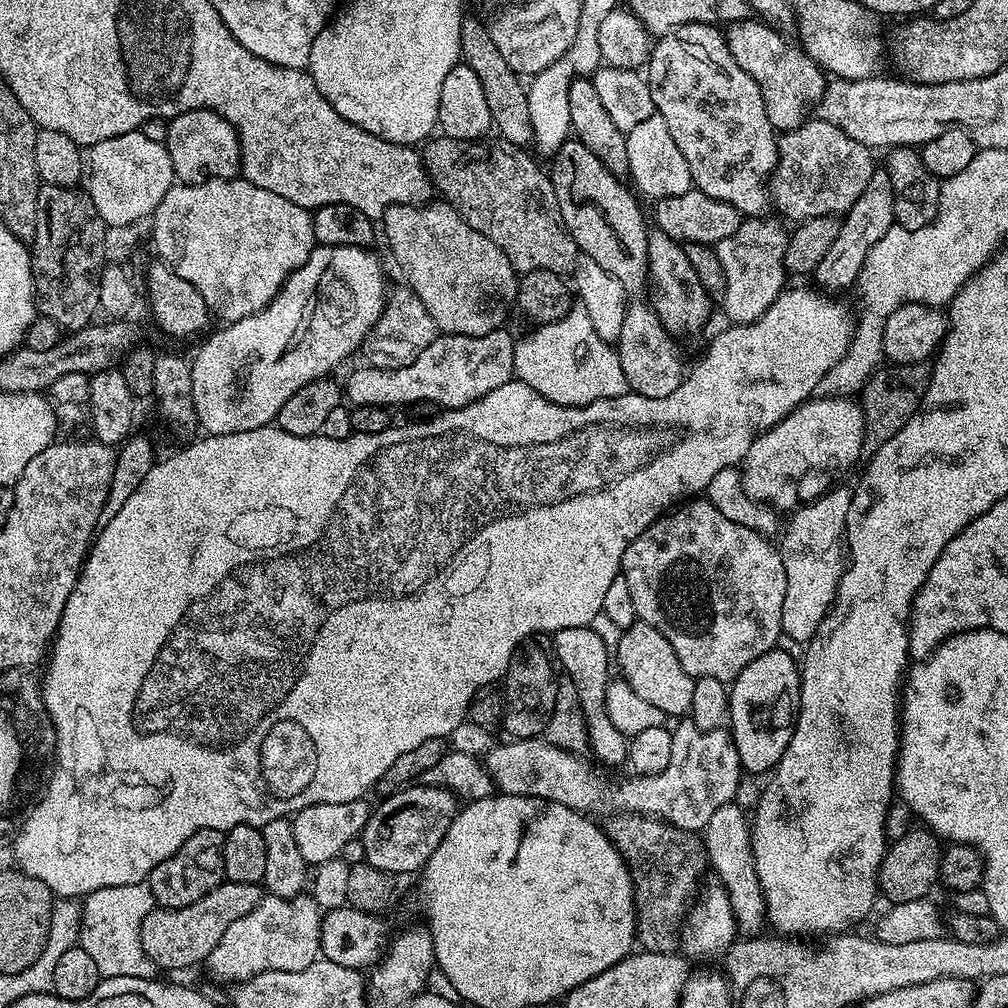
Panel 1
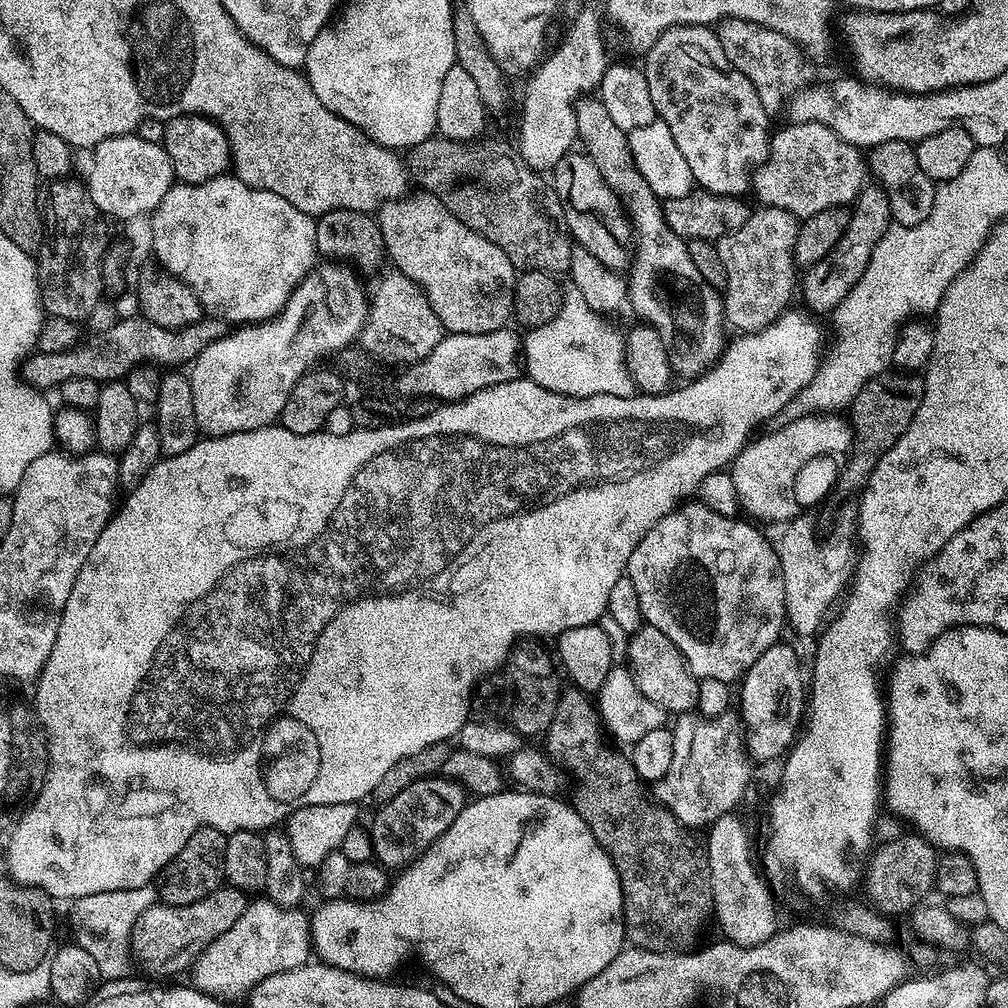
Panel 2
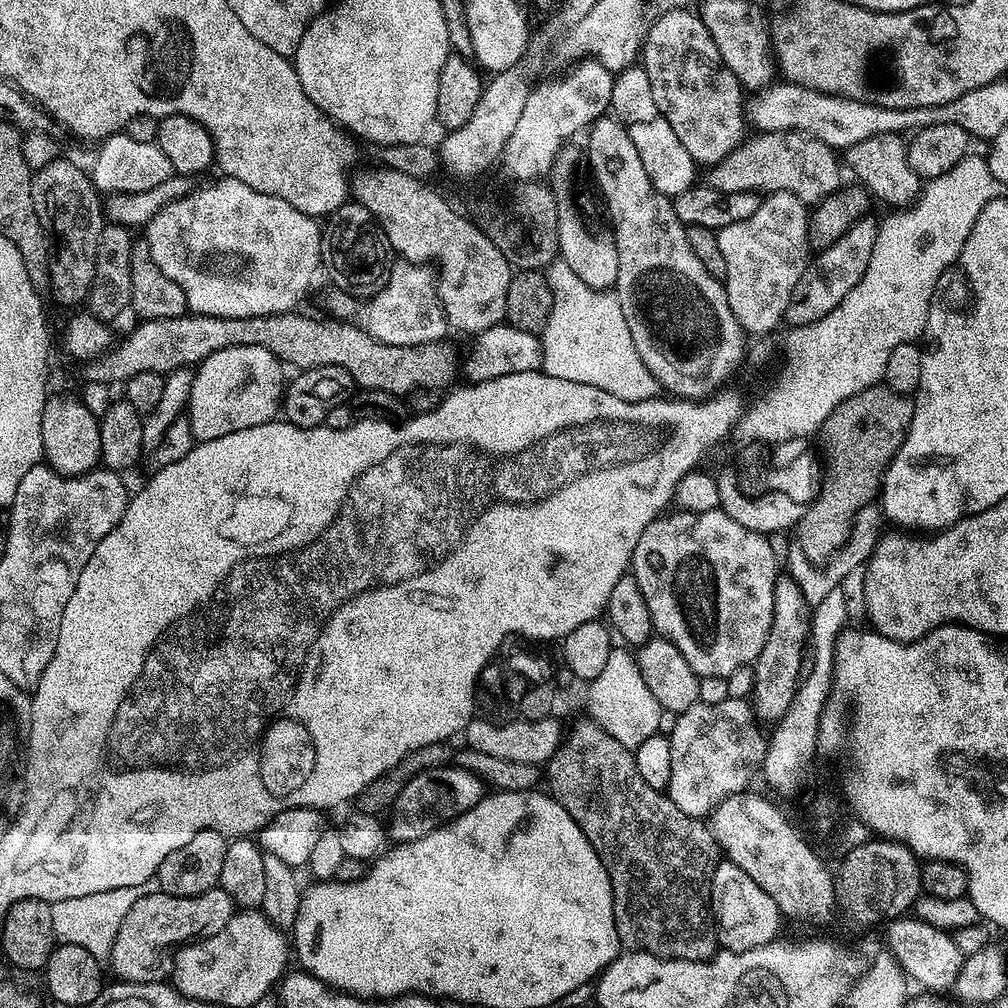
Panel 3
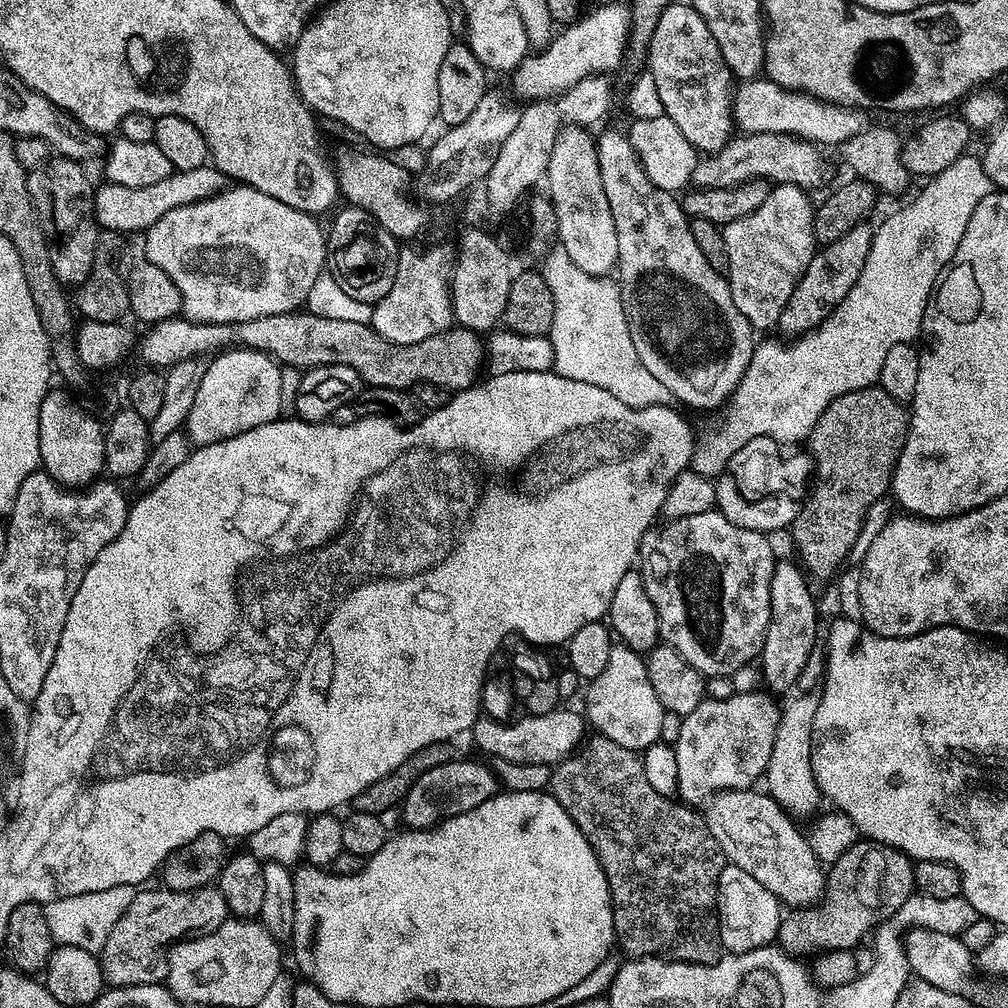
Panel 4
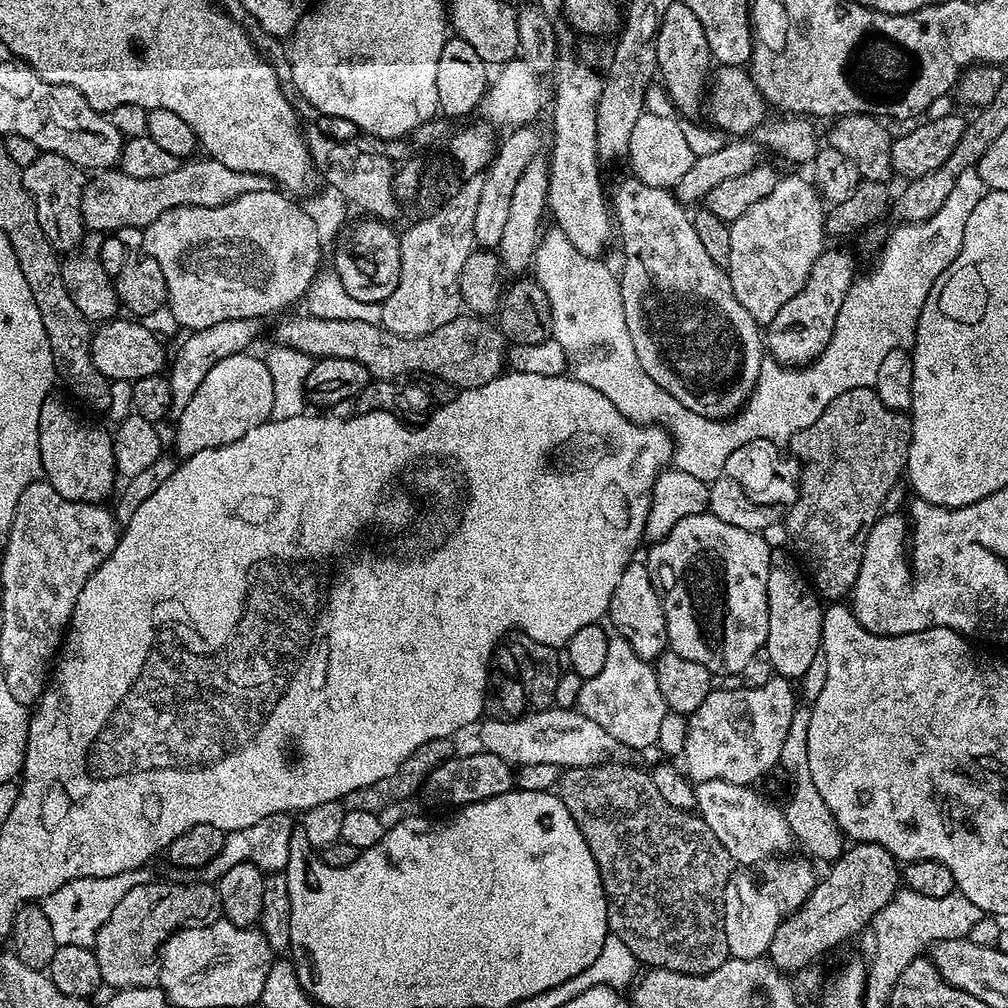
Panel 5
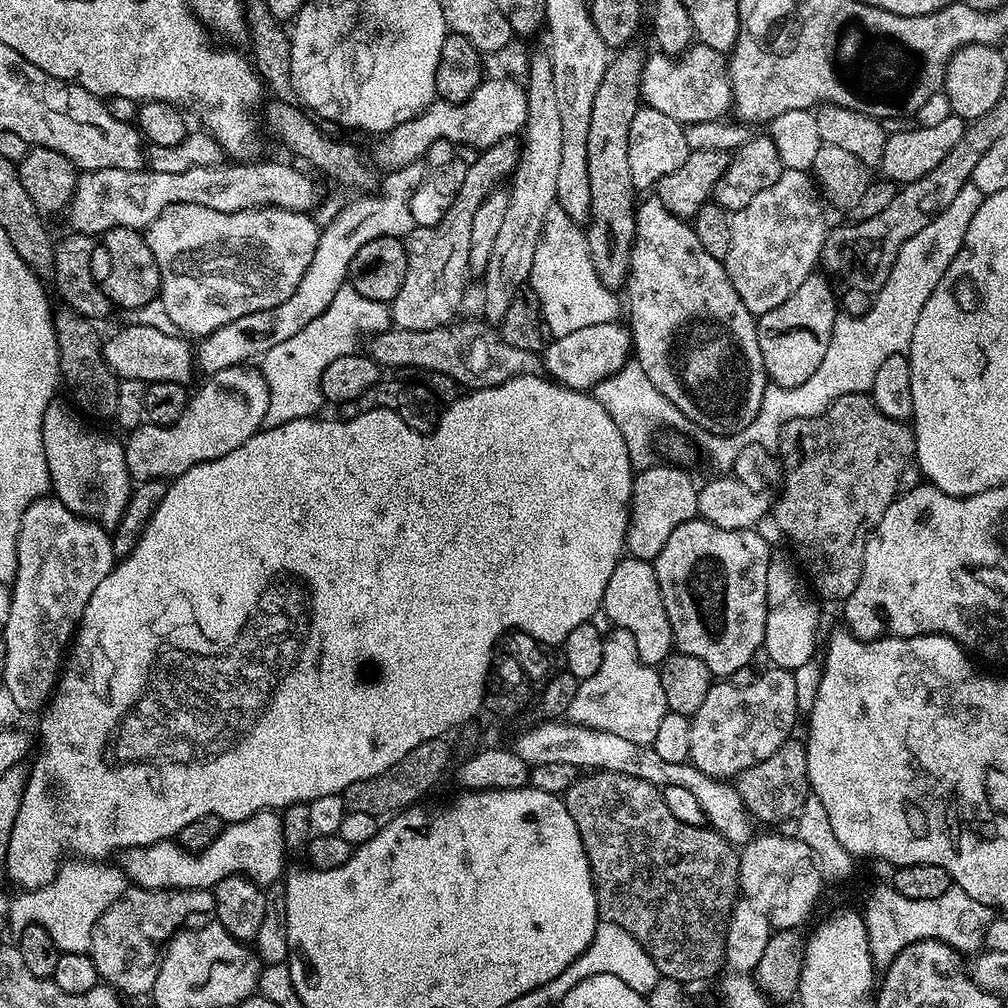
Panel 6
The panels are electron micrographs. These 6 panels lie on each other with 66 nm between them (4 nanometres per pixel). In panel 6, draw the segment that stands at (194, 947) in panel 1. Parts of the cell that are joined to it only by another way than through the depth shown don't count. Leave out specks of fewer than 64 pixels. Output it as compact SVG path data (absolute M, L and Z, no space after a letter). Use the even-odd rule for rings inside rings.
M129 886L98 918L94 926L94 934L90 938L90 950L94 966L98 970L101 981L117 992L128 996L140 996L151 993L154 978L158 978L158 970L162 959L162 949L168 941L181 930L201 928L213 923L216 919L216 893L207 888L138 888Z

